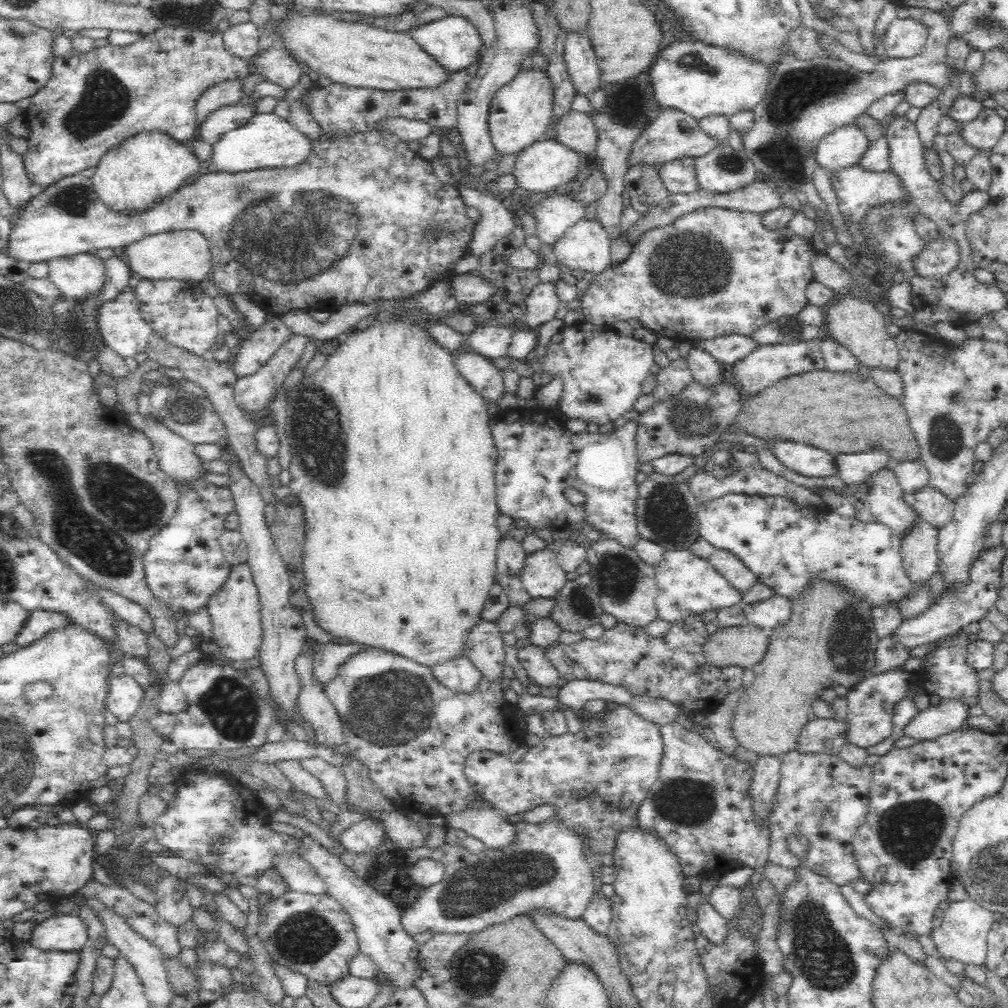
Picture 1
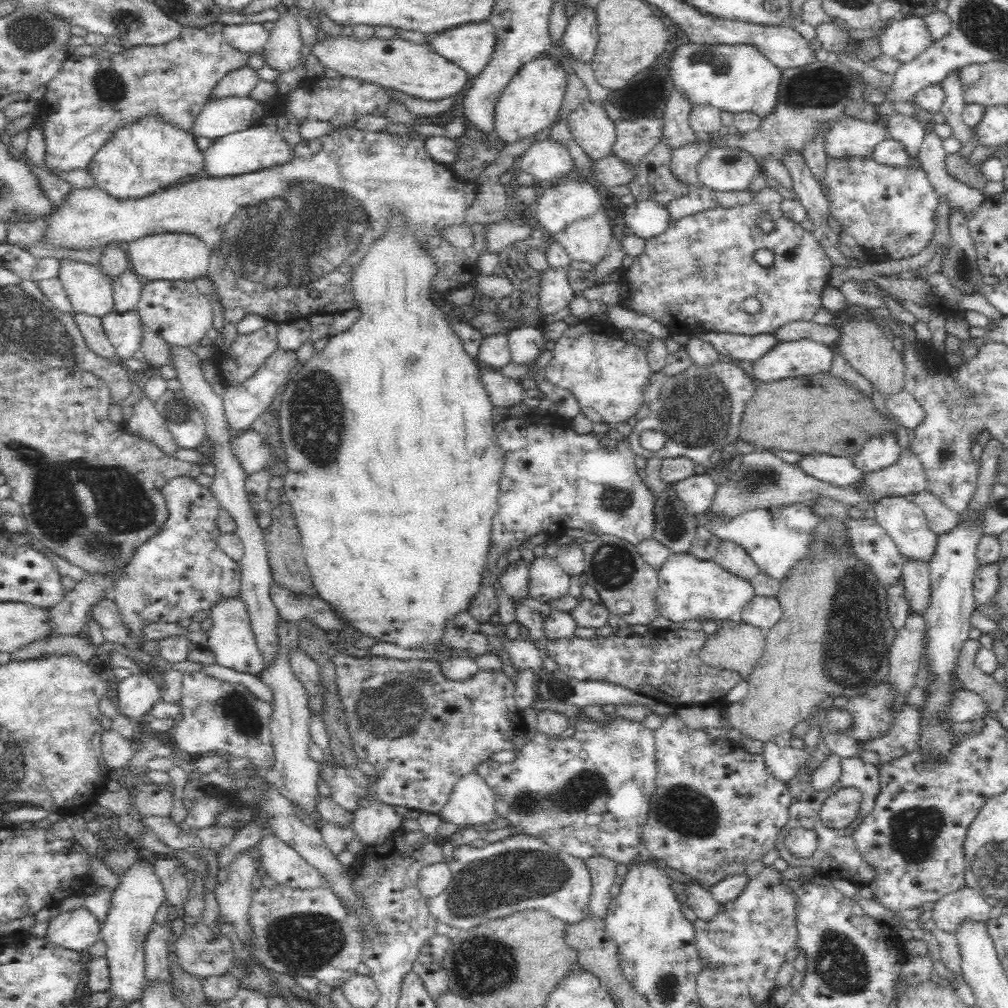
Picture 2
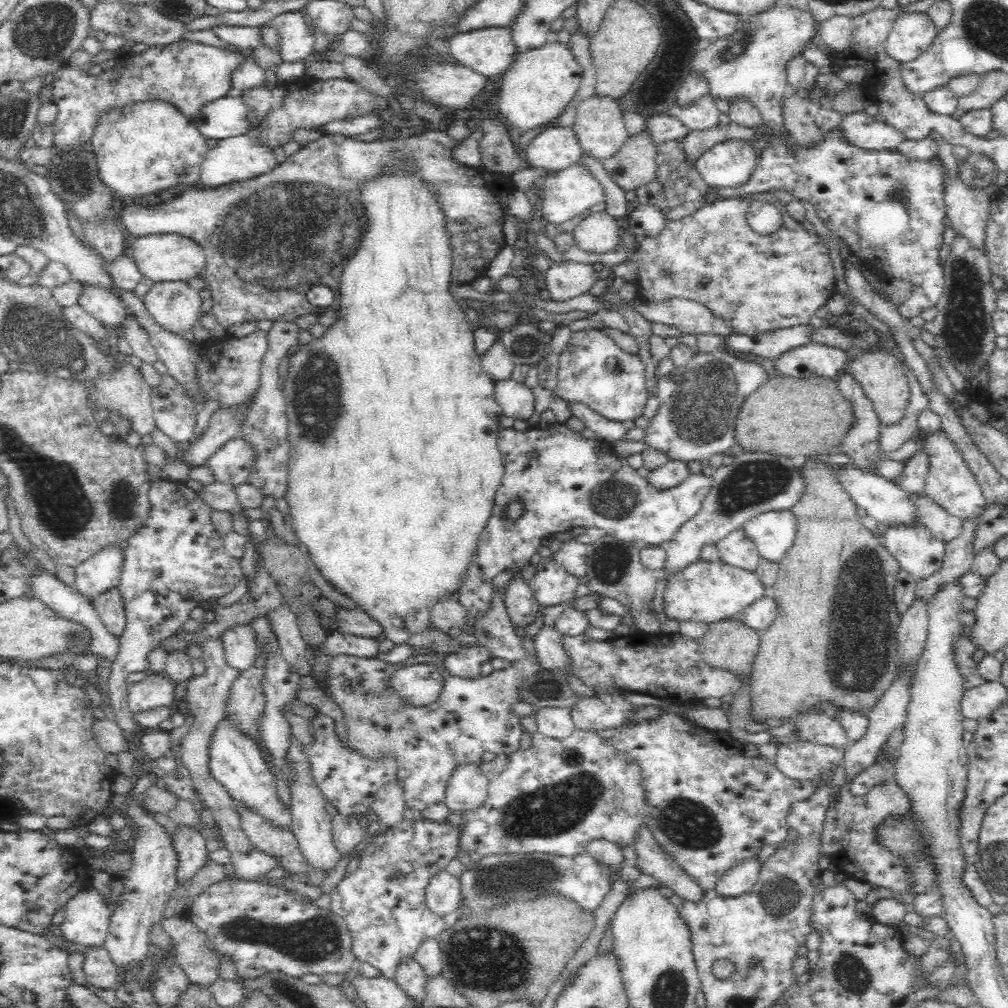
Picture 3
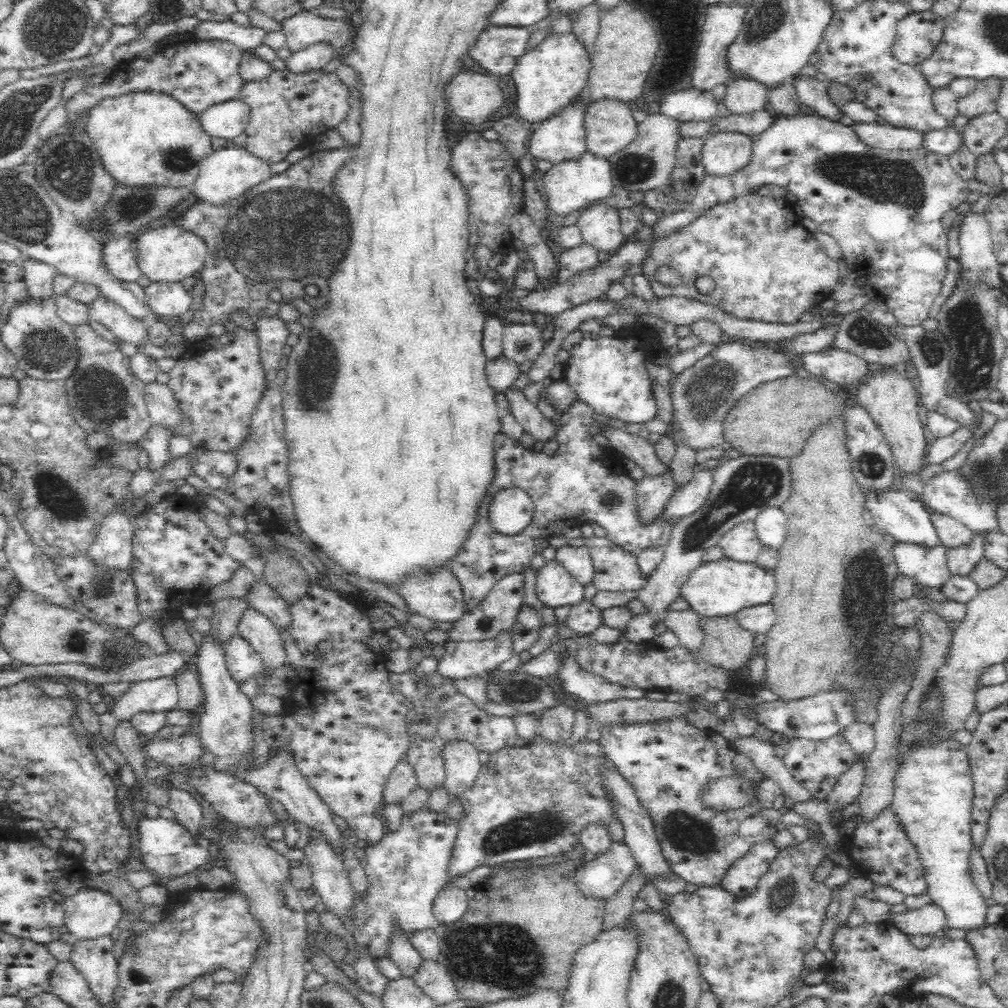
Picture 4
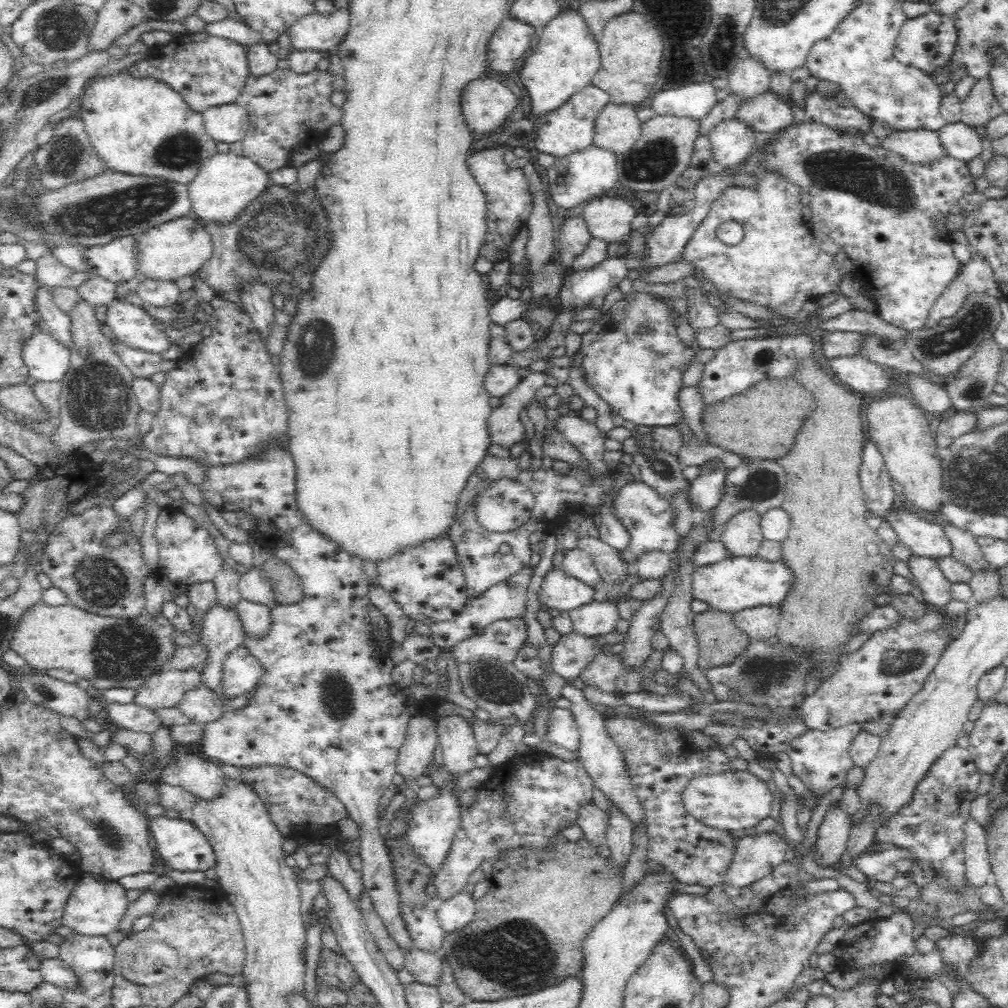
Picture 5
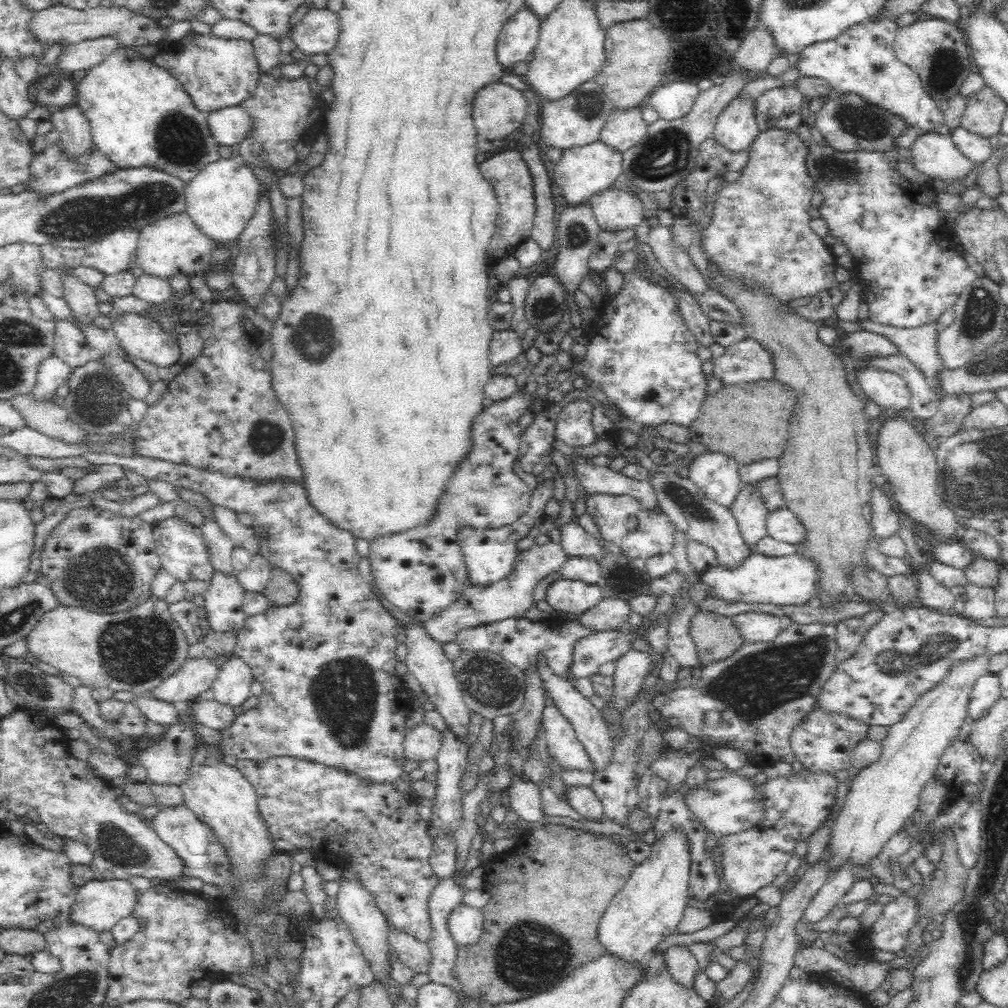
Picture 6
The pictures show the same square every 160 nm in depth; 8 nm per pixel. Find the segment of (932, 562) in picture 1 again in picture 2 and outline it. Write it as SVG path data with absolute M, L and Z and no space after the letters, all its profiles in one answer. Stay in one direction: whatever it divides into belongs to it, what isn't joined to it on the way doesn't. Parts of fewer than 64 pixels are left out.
M905 560L901 578L904 581L909 612L923 615L929 607L931 597L929 565Z

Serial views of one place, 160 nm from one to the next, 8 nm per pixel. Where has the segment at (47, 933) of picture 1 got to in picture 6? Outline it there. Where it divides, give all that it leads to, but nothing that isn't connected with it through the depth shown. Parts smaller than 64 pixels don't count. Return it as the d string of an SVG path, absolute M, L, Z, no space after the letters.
M92 880L78 889L69 920L82 923L100 933L130 916L138 894L128 880Z

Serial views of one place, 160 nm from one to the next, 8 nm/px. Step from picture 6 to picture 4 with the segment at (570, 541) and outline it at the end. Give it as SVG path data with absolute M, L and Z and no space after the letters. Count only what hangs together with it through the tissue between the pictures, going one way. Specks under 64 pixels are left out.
M584 538L595 570L592 583L600 591L640 590L645 574L640 570L637 557L614 545L608 538Z

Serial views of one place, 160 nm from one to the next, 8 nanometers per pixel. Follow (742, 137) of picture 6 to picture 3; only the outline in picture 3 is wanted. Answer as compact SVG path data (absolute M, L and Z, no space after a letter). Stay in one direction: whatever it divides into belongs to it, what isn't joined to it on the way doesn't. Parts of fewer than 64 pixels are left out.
M726 139L706 149L694 163L707 185L733 187L749 179L757 162L756 153L748 141Z

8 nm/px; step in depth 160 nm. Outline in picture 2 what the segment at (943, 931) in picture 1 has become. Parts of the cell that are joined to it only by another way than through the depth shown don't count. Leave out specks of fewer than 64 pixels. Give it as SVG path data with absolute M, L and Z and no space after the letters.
M965 885L934 901L932 920L938 929L954 932L964 917L988 922L990 908L989 901L979 890Z

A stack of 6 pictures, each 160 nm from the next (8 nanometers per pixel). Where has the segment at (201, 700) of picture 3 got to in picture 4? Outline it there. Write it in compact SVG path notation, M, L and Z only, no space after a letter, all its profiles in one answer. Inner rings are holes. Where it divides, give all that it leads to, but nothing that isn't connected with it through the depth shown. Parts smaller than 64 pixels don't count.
M226 596L211 603L213 617L211 618L210 633L218 635L222 641L228 642L236 635L236 627L244 610L249 607L244 597ZM199 735L179 737L174 739L160 739L147 736L142 738L142 749L147 759L166 762L173 766L190 764L204 752Z

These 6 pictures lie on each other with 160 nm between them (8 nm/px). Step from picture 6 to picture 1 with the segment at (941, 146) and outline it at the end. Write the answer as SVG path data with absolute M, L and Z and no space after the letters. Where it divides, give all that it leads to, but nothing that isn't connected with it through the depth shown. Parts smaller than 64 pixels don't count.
M853 123L826 134L818 142L816 162L831 173L860 163L869 145L865 131Z

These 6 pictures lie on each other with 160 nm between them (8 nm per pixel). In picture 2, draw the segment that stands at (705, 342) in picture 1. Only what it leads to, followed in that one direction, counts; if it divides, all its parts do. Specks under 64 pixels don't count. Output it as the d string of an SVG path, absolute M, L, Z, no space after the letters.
M703 332L699 338L706 338L724 358L752 363L766 356L783 340L774 333L755 336L738 335L726 332Z

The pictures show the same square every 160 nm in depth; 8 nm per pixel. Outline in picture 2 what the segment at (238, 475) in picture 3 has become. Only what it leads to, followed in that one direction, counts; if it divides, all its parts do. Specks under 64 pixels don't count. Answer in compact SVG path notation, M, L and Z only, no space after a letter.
M249 429L242 434L235 434L229 440L232 456L237 458L246 476L262 470L268 462L269 446L261 438Z

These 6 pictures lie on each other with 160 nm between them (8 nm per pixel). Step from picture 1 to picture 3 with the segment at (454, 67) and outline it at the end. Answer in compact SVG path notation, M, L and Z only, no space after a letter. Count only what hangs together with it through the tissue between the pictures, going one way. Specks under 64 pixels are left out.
M490 27L460 32L456 37L450 38L447 44L446 50L452 54L458 64L474 69L478 74L487 77L503 76L512 67L519 53L513 30L510 27Z

